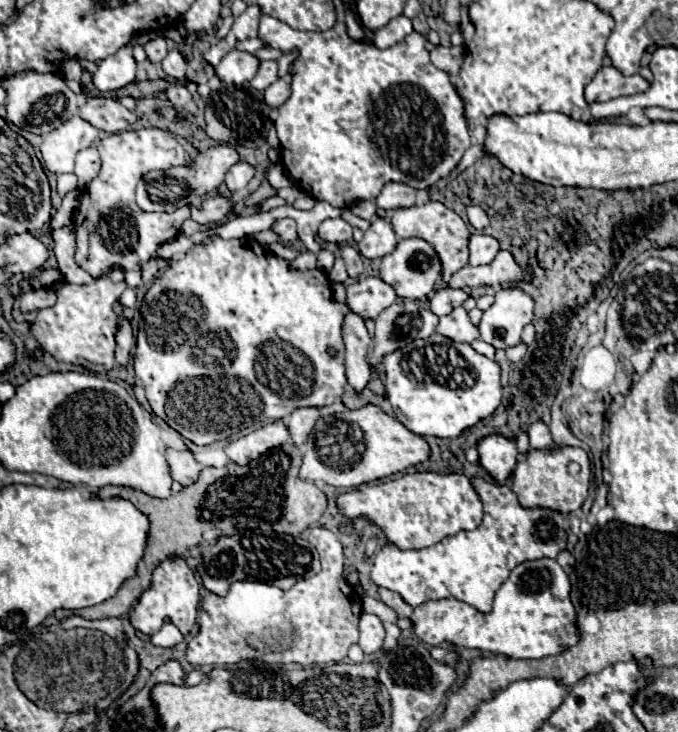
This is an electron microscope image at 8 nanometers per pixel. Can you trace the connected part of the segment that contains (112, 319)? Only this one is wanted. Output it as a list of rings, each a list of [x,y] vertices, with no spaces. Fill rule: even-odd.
[[[100,278],[94,284],[86,284],[86,286],[64,284],[58,290],[56,304],[36,312],[36,318],[30,324],[30,332],[38,340],[42,350],[52,354],[58,362],[76,364],[96,374],[106,374],[116,364],[114,362],[116,324],[120,324],[120,320],[131,320],[136,311],[124,307],[118,314],[114,310],[114,304],[118,302],[120,294],[126,288],[128,288],[126,282],[114,284],[110,278]]]

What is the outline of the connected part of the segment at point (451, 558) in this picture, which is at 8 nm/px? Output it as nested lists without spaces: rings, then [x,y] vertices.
[[[472,478],[472,484],[484,504],[484,520],[472,532],[458,532],[454,538],[444,538],[436,546],[424,550],[400,552],[386,544],[374,558],[372,580],[378,586],[394,590],[412,608],[428,602],[454,598],[474,606],[478,612],[492,612],[496,590],[506,582],[512,568],[526,560],[556,558],[566,548],[564,516],[554,510],[526,510],[518,504],[516,494],[502,484],[490,484],[482,478]]]

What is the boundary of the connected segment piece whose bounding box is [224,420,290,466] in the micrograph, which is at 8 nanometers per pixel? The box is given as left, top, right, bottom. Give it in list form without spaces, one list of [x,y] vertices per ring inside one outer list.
[[[276,420],[268,426],[262,426],[254,432],[250,432],[248,436],[242,436],[234,442],[230,442],[224,452],[228,454],[228,458],[234,464],[246,466],[250,460],[256,460],[256,456],[262,456],[264,452],[278,448],[280,444],[288,444],[290,442],[290,434],[288,428],[284,426],[282,420]]]

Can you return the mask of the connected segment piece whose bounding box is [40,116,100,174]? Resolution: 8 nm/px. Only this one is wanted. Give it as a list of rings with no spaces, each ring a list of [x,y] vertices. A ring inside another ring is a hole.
[[[74,116],[72,120],[60,124],[60,128],[44,134],[40,152],[46,168],[54,174],[74,172],[76,154],[88,148],[98,138],[98,134],[100,130],[92,128],[92,124],[80,116]]]

